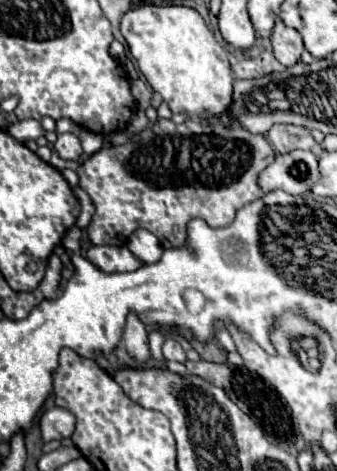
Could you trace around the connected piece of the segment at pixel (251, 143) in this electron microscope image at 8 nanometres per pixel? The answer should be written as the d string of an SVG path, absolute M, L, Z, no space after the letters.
M158 118L144 132L132 136L126 144L102 148L90 158L86 158L76 170L80 176L78 186L88 192L96 212L86 228L90 244L110 244L124 246L128 236L136 228L146 228L152 232L162 248L184 246L186 224L192 218L204 218L210 226L228 226L236 210L258 200L262 190L256 182L258 174L276 156L274 148L262 134L250 134L244 128L224 128L224 126L204 126L202 122L186 120L174 124L172 120Z

